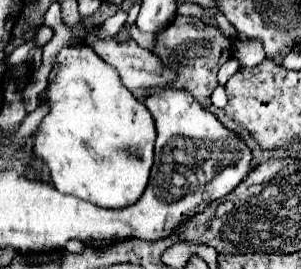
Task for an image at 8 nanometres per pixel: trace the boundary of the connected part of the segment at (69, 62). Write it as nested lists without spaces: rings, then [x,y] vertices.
[[[65,47],[57,53],[57,61],[49,73],[47,87],[41,93],[41,101],[49,107],[49,113],[33,133],[33,155],[49,167],[51,185],[59,193],[75,195],[105,209],[119,209],[135,203],[147,187],[153,165],[155,121],[149,109],[135,99],[127,87],[123,87],[119,73],[95,55],[91,47]]]

